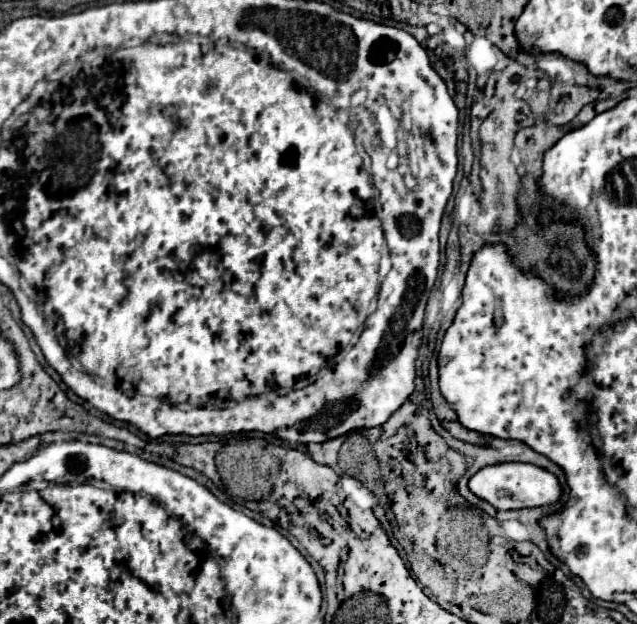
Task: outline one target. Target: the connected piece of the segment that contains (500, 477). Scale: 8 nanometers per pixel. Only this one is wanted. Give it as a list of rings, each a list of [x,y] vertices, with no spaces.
[[[499,463],[485,467],[471,477],[469,489],[483,501],[491,503],[495,509],[503,511],[525,509],[525,507],[549,507],[557,503],[563,493],[561,483],[553,473],[529,463]]]

